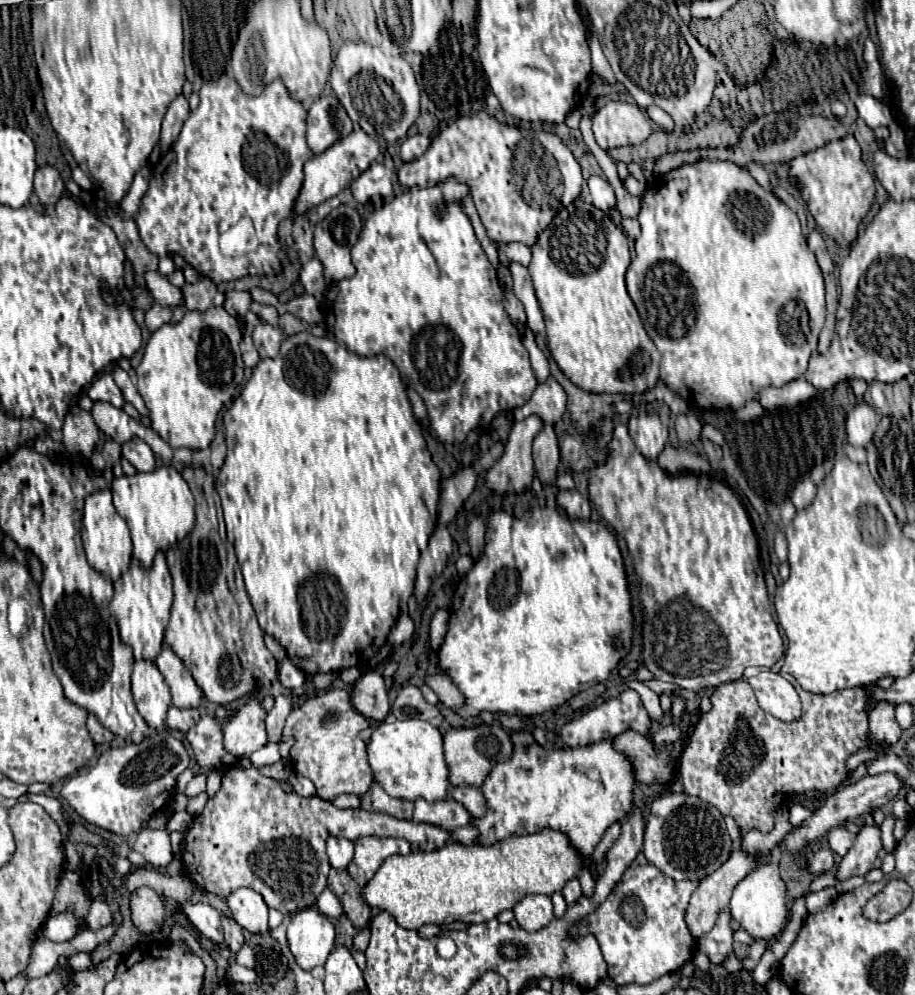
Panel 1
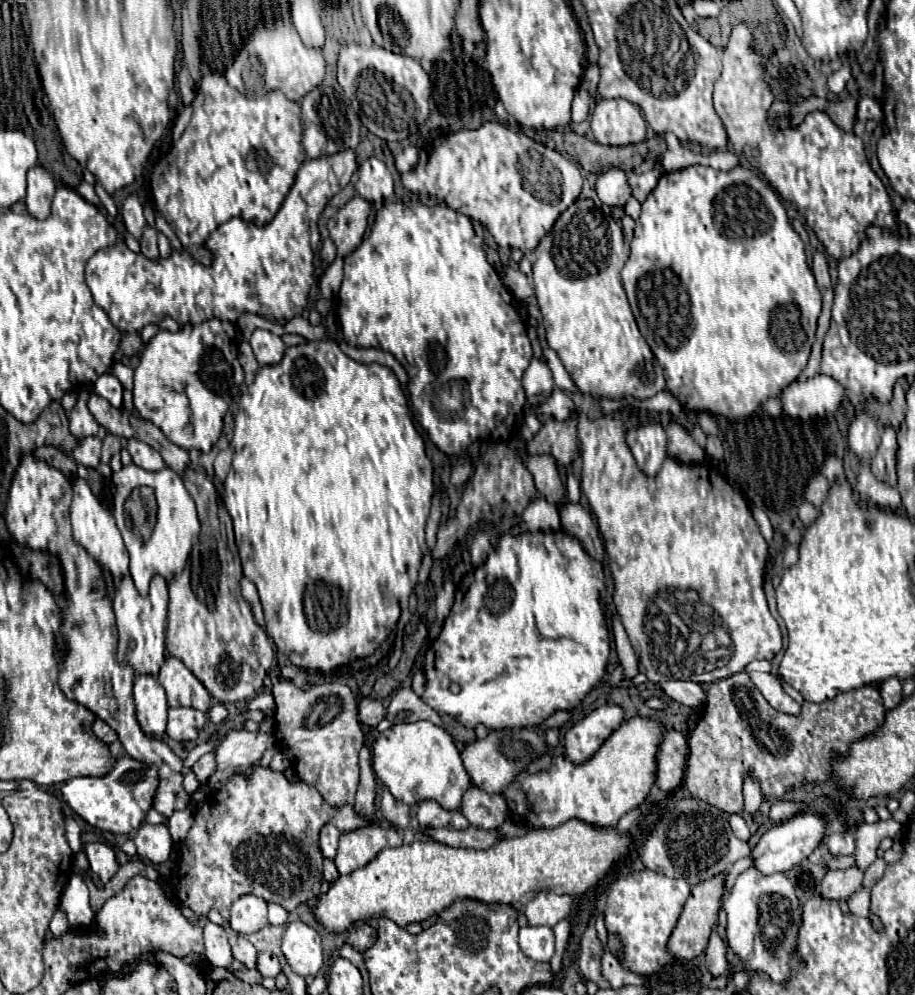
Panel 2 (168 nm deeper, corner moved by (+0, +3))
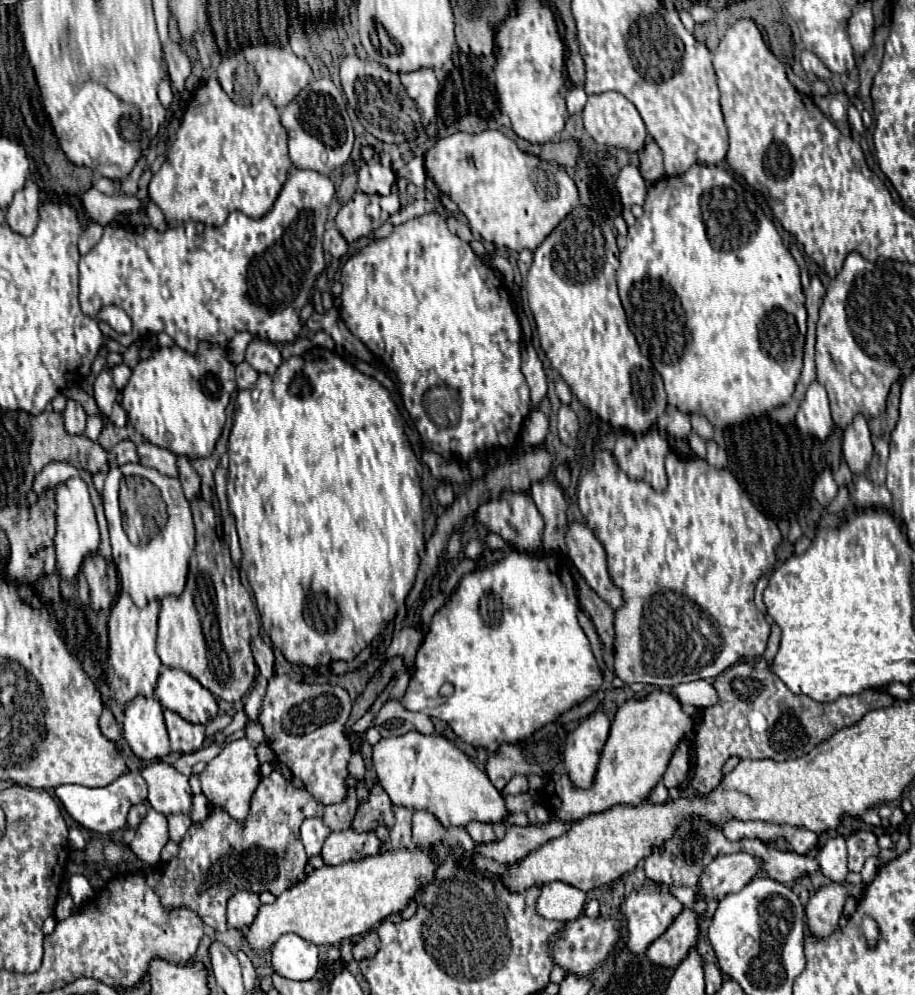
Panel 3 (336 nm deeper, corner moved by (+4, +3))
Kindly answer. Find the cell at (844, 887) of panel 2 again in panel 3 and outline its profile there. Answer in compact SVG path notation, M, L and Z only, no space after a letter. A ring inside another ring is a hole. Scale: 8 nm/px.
M829 883L821 887L805 907L807 931L817 939L829 937L837 927L847 895L859 895L863 889L865 885L851 887L847 883Z

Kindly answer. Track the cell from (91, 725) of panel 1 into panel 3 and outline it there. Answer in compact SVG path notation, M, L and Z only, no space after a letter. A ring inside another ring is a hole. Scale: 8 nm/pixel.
M103 705L103 713L99 717L99 729L105 737L109 737L111 741L117 741L121 737L121 727L115 721L115 715L111 713L111 709L107 705Z

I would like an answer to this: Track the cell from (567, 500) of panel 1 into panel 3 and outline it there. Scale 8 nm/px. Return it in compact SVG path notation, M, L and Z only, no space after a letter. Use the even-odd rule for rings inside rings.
M573 523L567 529L567 549L569 559L575 563L587 585L595 589L613 609L623 605L623 593L613 585L607 571L607 555L603 545L591 533L589 527Z

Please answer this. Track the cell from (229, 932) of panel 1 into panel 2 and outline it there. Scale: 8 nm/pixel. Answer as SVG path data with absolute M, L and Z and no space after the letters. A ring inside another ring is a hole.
M229 933L229 945L231 945L233 957L235 957L239 963L243 963L247 969L253 969L253 967L255 967L257 949L255 949L245 937L241 937L239 933Z

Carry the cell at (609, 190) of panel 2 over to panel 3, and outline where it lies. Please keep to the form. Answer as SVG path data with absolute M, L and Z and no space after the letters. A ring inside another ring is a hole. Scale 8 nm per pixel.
M625 165L617 177L617 191L623 207L631 207L633 203L643 205L647 197L647 181L641 175L639 167Z

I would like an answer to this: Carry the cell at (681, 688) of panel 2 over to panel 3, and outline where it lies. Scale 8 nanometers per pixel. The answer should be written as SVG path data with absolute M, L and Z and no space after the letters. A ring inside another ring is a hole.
M703 679L677 685L673 689L673 693L677 695L677 699L683 705L693 705L693 707L701 707L701 709L719 703L719 697L717 697L715 687L709 681L703 681Z

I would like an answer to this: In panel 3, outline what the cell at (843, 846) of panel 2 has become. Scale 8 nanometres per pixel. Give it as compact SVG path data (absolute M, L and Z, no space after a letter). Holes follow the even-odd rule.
M837 835L825 843L825 847L819 851L817 857L821 865L821 873L829 877L833 883L843 883L849 869L847 869L847 847L845 837Z

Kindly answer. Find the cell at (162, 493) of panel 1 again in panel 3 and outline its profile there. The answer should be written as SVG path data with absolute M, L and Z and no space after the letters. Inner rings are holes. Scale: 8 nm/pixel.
M141 463L123 465L123 467L117 467L117 469L111 469L109 475L107 475L105 489L103 489L103 507L105 507L105 517L107 517L107 523L109 523L113 561L117 565L117 573L121 577L121 585L123 585L123 589L127 589L127 593L133 599L133 603L137 607L143 607L143 605L147 605L149 599L163 599L167 595L179 597L183 593L183 589L185 589L189 557L191 557L191 553L195 549L195 529L193 529L191 509L189 509L189 501L183 495L181 483L175 477L163 477L155 469L143 467ZM127 475L137 475L137 477L149 479L153 485L157 485L161 489L163 501L167 503L169 521L167 521L165 529L159 531L147 543L147 547L133 545L127 539L127 535L125 535L125 531L121 527L121 509L117 507L117 493L119 493L121 479L127 477Z

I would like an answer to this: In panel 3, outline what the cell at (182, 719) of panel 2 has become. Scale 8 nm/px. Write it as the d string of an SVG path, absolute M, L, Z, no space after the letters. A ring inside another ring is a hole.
M165 709L163 711L165 725L171 739L171 749L177 753L193 753L199 751L205 743L205 725L191 725L183 721L177 713Z

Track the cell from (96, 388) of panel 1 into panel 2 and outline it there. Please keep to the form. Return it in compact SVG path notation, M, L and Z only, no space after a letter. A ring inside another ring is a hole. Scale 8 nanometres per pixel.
M105 373L103 377L99 377L99 379L95 381L95 393L97 393L99 397L107 399L113 407L121 407L121 405L123 405L123 399L121 399L123 387L121 387L119 379L117 379L115 375L111 375L111 373Z

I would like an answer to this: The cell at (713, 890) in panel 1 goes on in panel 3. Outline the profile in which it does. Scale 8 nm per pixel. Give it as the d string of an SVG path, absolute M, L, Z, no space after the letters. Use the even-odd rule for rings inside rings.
M683 909L681 915L671 923L671 927L647 947L647 959L661 967L677 967L689 949L697 943L699 925L697 913Z

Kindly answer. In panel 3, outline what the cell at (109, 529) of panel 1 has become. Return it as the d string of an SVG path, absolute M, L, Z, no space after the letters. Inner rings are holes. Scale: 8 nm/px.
M71 477L63 483L55 485L55 503L57 503L57 531L55 531L55 555L57 555L57 569L65 581L75 581L83 559L97 551L99 547L99 527L95 519L95 509L87 491L87 485L81 477Z

